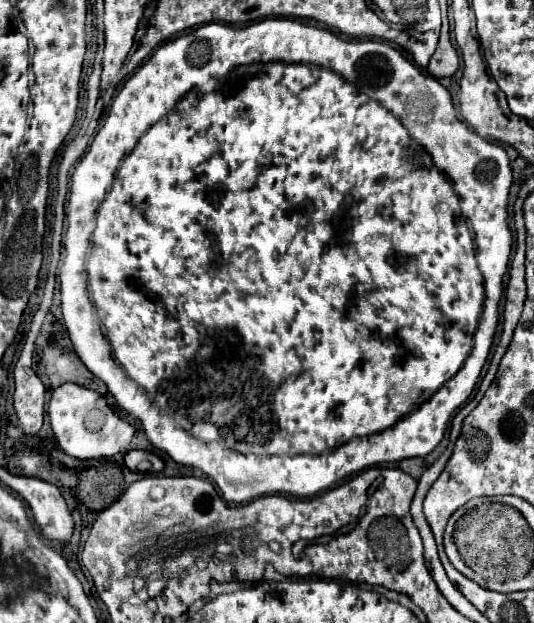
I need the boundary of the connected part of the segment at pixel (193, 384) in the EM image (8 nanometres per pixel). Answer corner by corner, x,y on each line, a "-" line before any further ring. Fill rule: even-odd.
263,19
247,27
209,23
209,25
203,25
195,31
189,31
185,35
179,35
163,43
151,55
151,59
143,63
125,81
123,89
119,91
119,95
115,97
111,105
105,125
99,129
89,151
83,155
83,159
77,163
73,171
71,191
69,191
71,193
71,217
69,217
69,201
67,201
67,233
63,241
65,259
59,267
61,311
64,324
69,329
69,337
71,337
71,343
79,359
85,363
85,367
95,377
105,381
117,405
121,405
127,413
131,413
133,417
141,421
149,443
155,449
165,451
175,463
201,469
215,485
219,485
219,491
225,501
249,503
249,499
263,497
263,495
277,495
277,493
295,495
295,497
313,497
329,489
333,483
345,479
351,473
359,473
363,469
369,469
381,463
393,463
393,461
429,455
441,443
453,413
473,393
473,387
489,355
489,349
491,349
491,343
497,331
497,323
499,323
499,313
501,313
503,277
507,273
507,263
509,263
511,245
513,245
513,233
507,221
511,183
513,183
511,161
505,149
497,143
485,141
483,137
473,133
465,123
461,123
457,119
451,93
435,77
427,75
425,71
409,63
407,57
399,49
387,43
381,43
381,41
373,41
373,39
349,39
347,41
347,39
333,35
331,31
323,27
303,25
293,19
-
465,219
473,225
473,231
475,231
477,259
475,259
473,235

